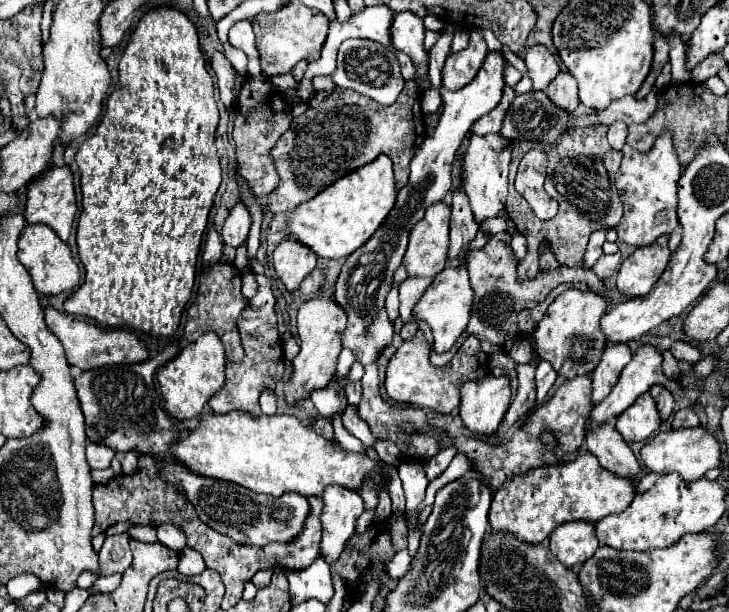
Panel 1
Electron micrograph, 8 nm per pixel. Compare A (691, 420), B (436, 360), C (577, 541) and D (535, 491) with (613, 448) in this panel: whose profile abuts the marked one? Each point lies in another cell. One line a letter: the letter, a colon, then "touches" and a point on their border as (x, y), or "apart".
A: apart
B: apart
C: apart
D: touches (604, 467)

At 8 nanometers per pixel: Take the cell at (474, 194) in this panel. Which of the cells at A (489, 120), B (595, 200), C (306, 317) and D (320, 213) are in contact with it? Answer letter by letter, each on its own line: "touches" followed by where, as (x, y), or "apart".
A: touches (486, 134)
B: touches (510, 163)
C: apart
D: apart

